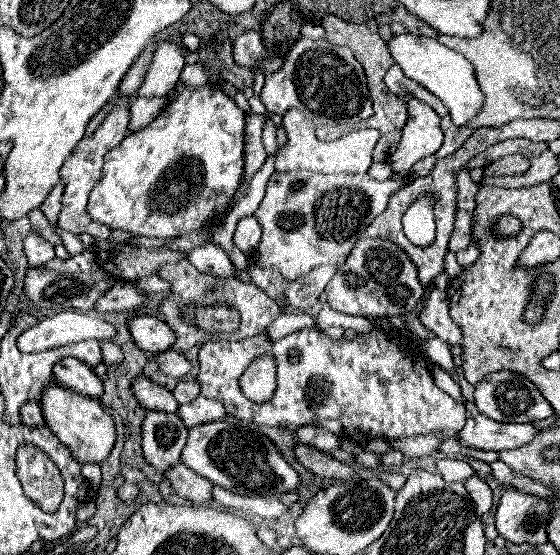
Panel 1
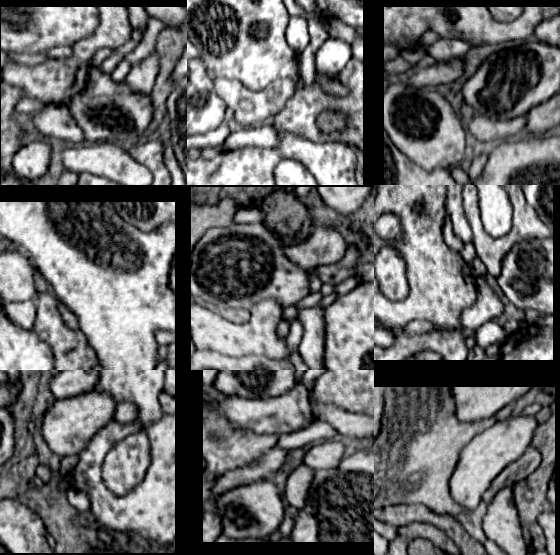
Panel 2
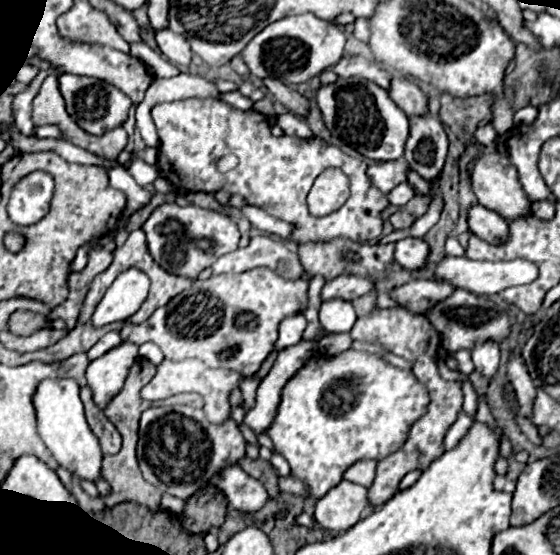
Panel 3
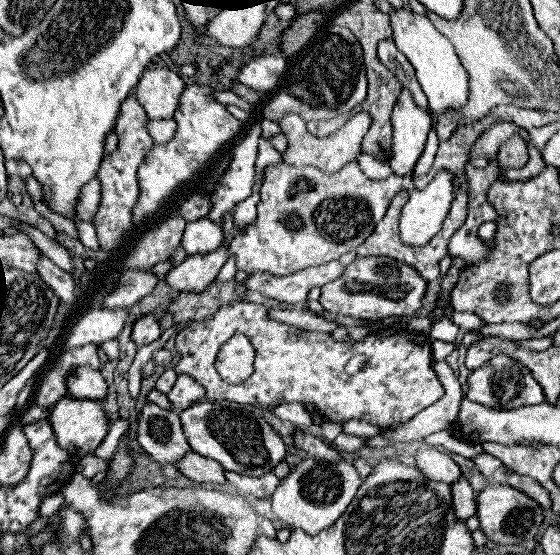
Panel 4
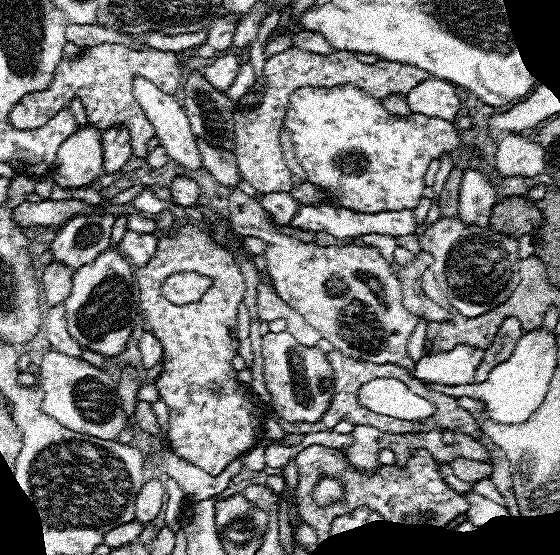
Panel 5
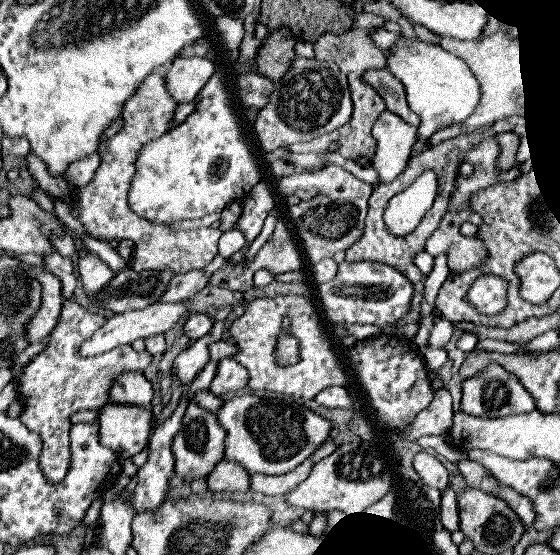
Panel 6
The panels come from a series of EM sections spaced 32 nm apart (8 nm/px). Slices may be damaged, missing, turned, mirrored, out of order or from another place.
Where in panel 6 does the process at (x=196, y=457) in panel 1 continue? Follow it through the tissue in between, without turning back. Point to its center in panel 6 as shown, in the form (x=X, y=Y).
(x=274, y=437)

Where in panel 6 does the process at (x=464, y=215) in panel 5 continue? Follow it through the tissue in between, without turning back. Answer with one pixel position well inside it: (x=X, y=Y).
(x=250, y=90)

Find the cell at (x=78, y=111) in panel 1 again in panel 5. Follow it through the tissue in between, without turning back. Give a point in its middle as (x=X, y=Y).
(x=409, y=5)

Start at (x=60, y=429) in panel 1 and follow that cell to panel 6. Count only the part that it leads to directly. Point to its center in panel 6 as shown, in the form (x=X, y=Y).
(x=130, y=429)

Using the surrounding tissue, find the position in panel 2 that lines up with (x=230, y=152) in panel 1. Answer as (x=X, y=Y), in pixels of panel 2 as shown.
(x=337, y=346)

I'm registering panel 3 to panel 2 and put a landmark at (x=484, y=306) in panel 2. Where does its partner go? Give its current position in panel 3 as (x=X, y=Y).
(x=133, y=196)

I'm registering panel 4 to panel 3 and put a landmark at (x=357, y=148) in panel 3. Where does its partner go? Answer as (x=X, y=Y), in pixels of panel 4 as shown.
(x=224, y=408)

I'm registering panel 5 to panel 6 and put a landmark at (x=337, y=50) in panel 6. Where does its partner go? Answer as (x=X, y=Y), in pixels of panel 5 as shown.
(x=529, y=285)

